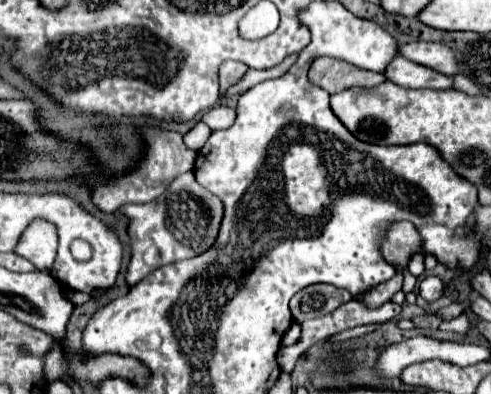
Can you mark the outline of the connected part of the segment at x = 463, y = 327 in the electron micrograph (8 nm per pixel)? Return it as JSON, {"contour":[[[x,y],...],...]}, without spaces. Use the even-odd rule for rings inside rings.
{"contour":[[[462,313],[460,317],[456,317],[452,321],[442,321],[440,331],[452,331],[452,333],[460,333],[460,335],[470,335],[470,331],[472,331],[470,317],[466,313]]]}

